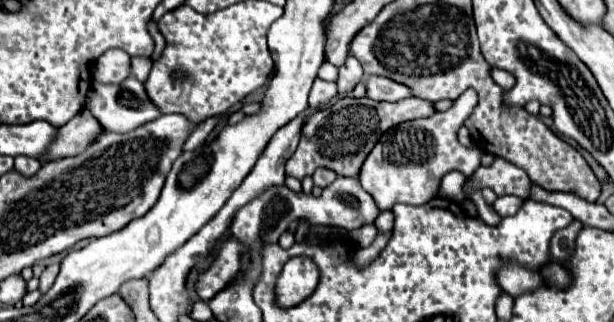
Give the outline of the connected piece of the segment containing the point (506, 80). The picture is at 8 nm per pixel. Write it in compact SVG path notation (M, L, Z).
M491 68L491 76L493 76L493 80L495 80L501 88L505 88L505 90L515 84L515 78L513 78L509 72L501 70L501 68Z

